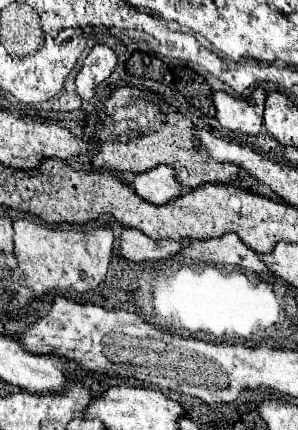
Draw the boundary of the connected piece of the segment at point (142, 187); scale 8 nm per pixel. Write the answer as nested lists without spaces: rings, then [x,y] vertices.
[[[157,166],[147,172],[135,174],[131,188],[147,202],[165,204],[181,194],[181,184],[175,180],[175,172],[169,166]]]

